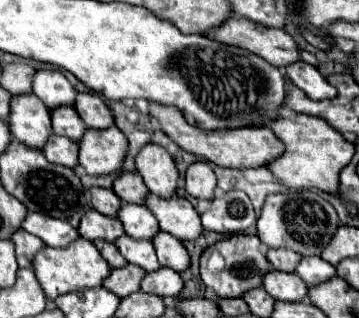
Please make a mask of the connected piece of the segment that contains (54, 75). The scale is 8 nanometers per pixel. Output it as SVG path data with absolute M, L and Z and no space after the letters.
M38 69L32 81L32 91L50 109L62 105L74 105L74 99L78 95L78 91L58 69Z

